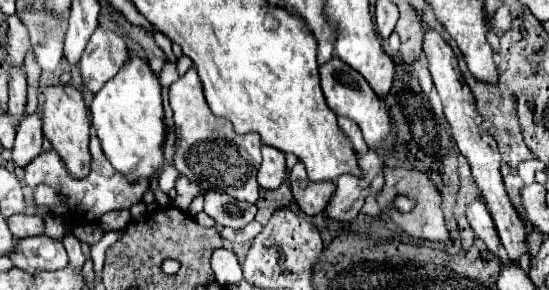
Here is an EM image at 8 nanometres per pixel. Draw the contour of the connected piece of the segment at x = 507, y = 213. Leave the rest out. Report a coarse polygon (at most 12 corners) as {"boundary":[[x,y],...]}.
{"boundary":[[424,33],[444,113],[508,257],[526,231],[504,191],[500,151],[488,137],[450,45]]}

